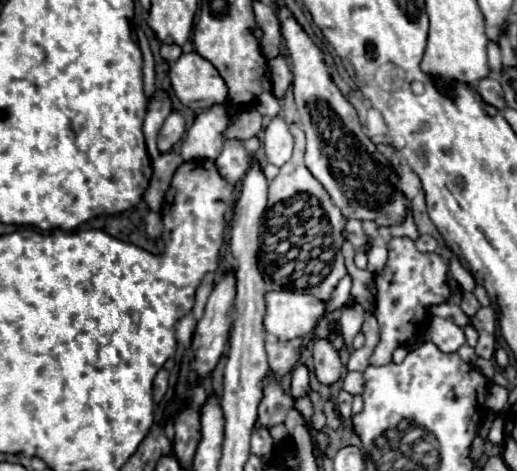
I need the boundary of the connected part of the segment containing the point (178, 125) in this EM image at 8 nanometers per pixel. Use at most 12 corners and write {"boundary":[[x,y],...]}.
{"boundary":[[172,112],[158,134],[158,150],[168,152],[184,134],[184,118]]}

